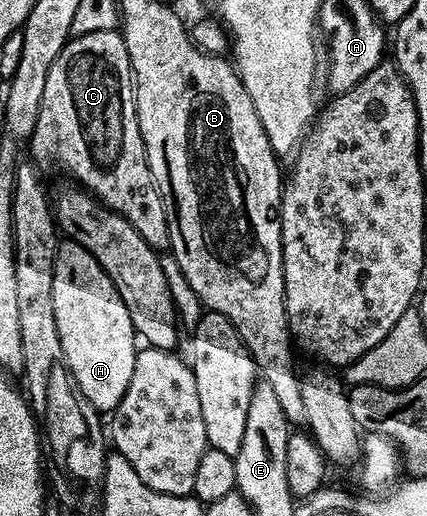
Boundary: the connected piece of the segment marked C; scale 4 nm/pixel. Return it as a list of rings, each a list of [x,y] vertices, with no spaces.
[[[118,31],[90,32],[67,41],[57,54],[57,62],[49,66],[49,78],[45,78],[45,94],[41,98],[41,114],[37,114],[37,126],[29,141],[29,152],[39,162],[56,160],[76,176],[78,183],[90,192],[100,204],[112,208],[124,216],[156,250],[163,250],[171,243],[167,211],[153,174],[149,170],[147,151],[141,138],[139,119],[135,113],[135,85],[131,75],[131,63],[127,47]]]

